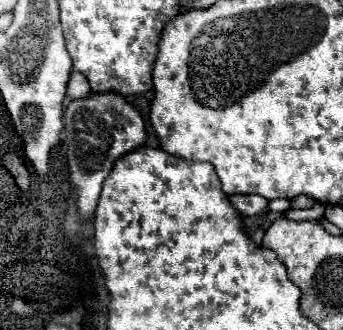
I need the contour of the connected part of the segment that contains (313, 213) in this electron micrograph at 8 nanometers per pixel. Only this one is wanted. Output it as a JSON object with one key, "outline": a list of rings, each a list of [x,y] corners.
{"outline":[[[317,202],[313,208],[307,208],[307,210],[287,210],[285,218],[291,218],[291,220],[319,220],[319,218],[323,218],[323,212],[325,212],[325,206]]]}

